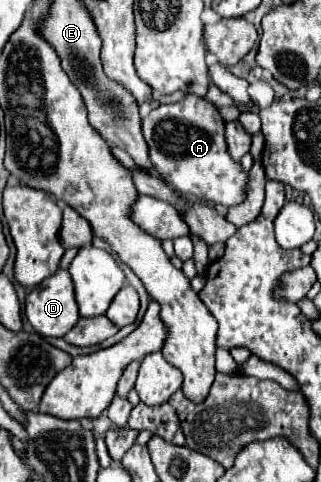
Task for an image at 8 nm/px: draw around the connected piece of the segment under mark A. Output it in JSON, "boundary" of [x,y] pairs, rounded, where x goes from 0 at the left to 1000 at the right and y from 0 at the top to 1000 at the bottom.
{"boundary":[[[604,193],[579,197],[555,214],[492,218],[442,251],[449,288],[467,305],[467,330],[480,346],[542,392],[561,400],[592,400],[592,409],[629,409],[636,417],[667,417],[685,434],[710,434],[760,417],[760,392],[773,363],[754,355],[748,338],[717,334],[698,293],[698,247],[679,222],[667,222],[636,201]]]}

